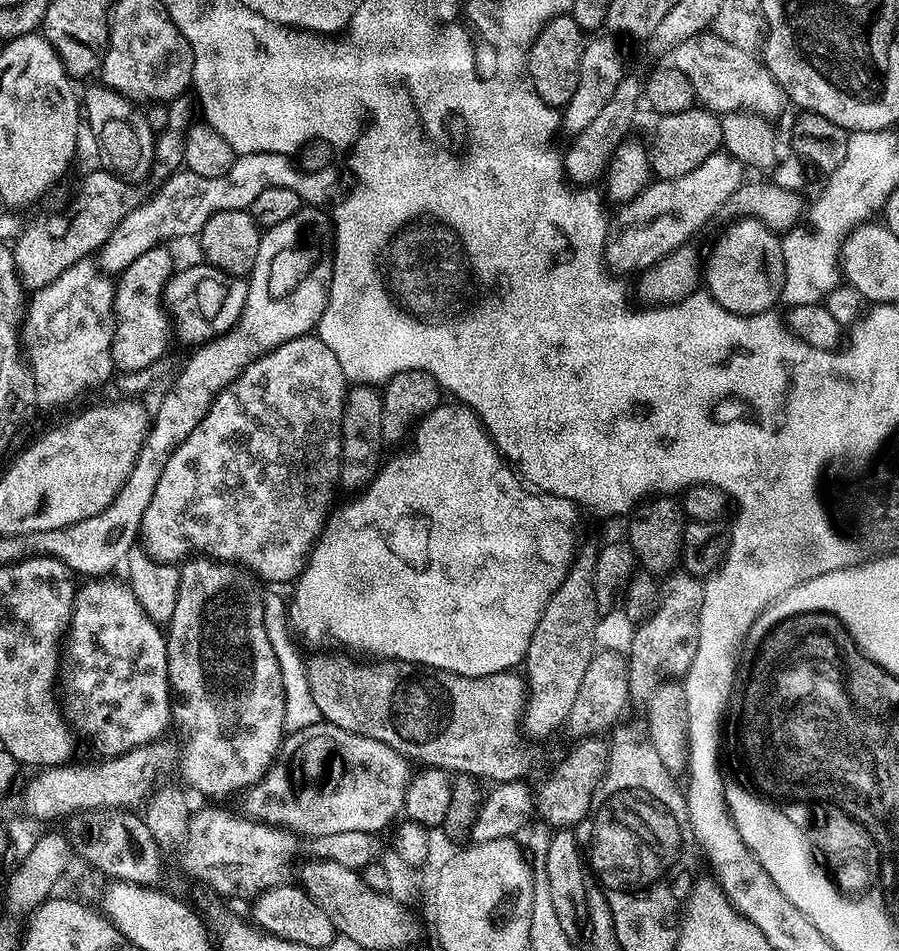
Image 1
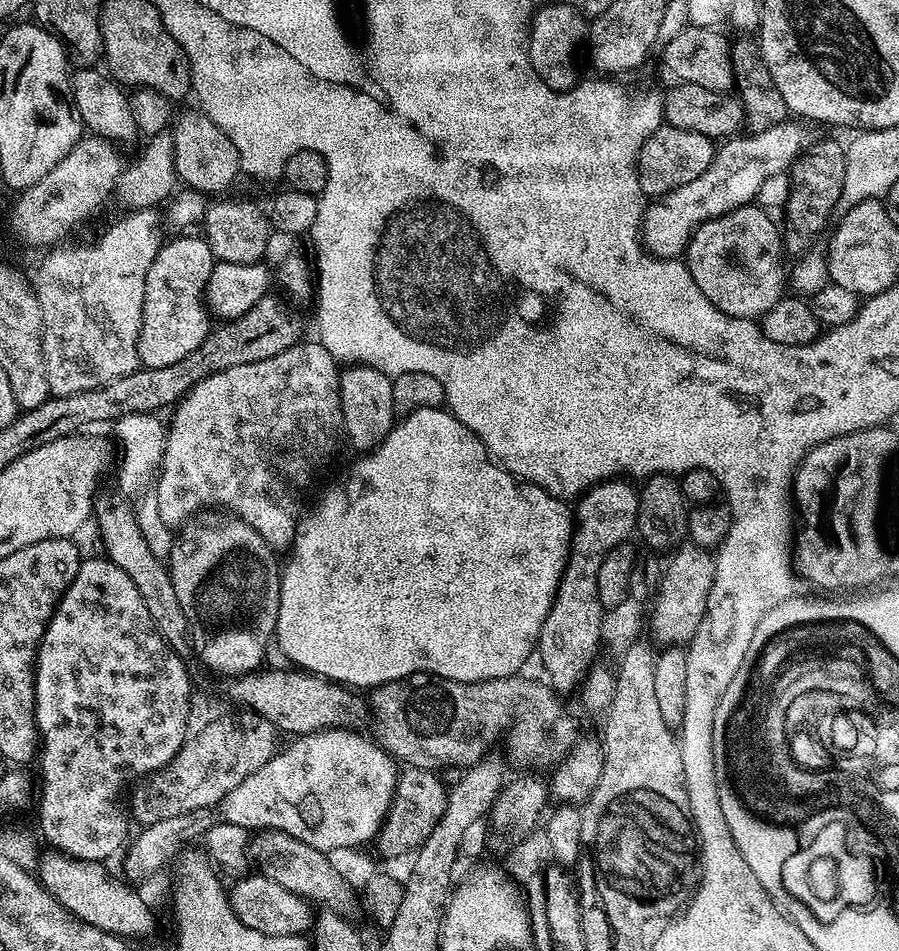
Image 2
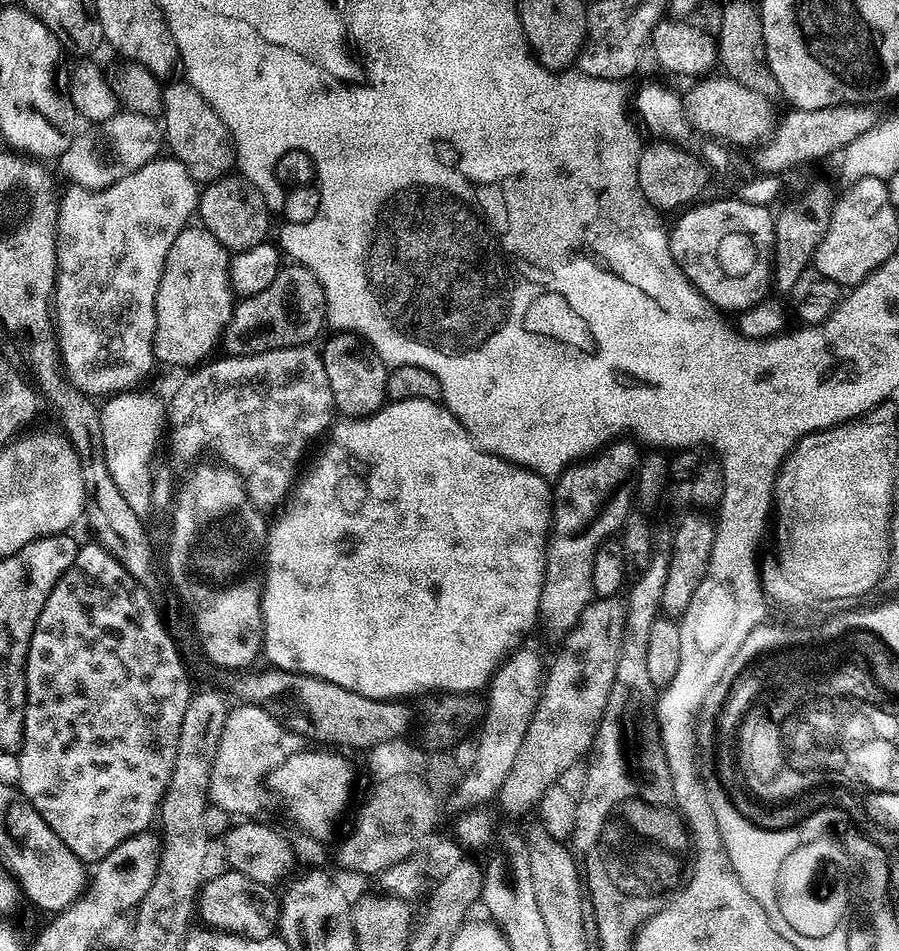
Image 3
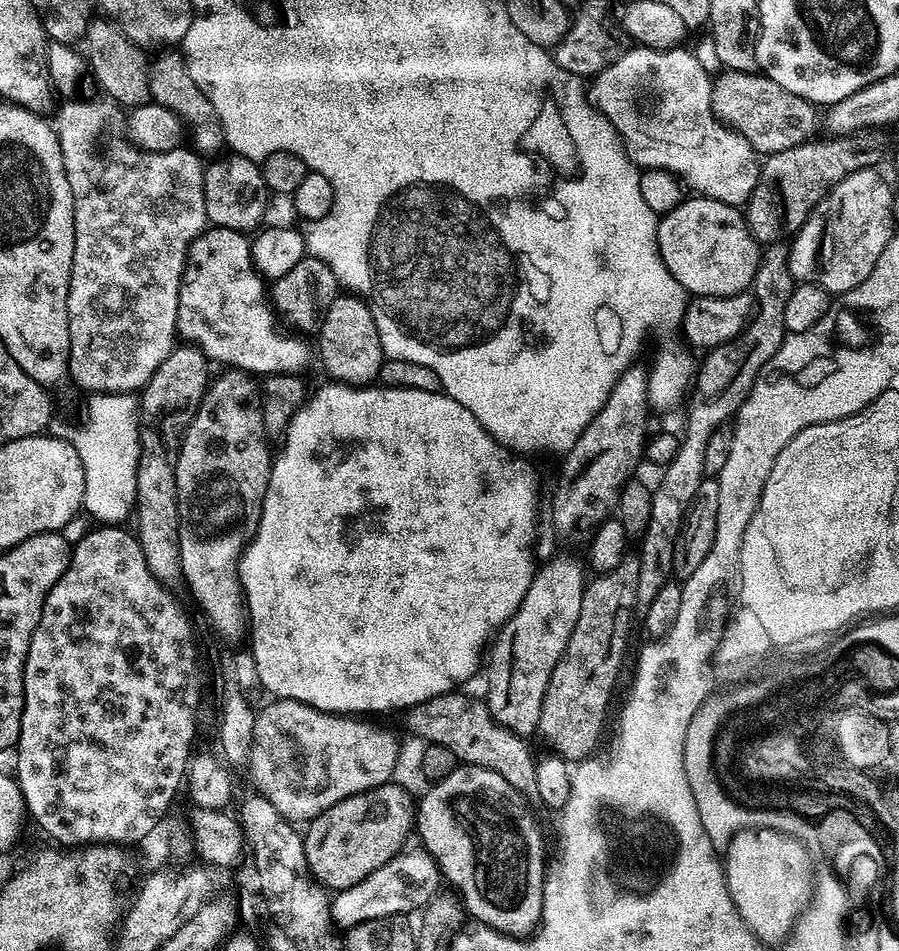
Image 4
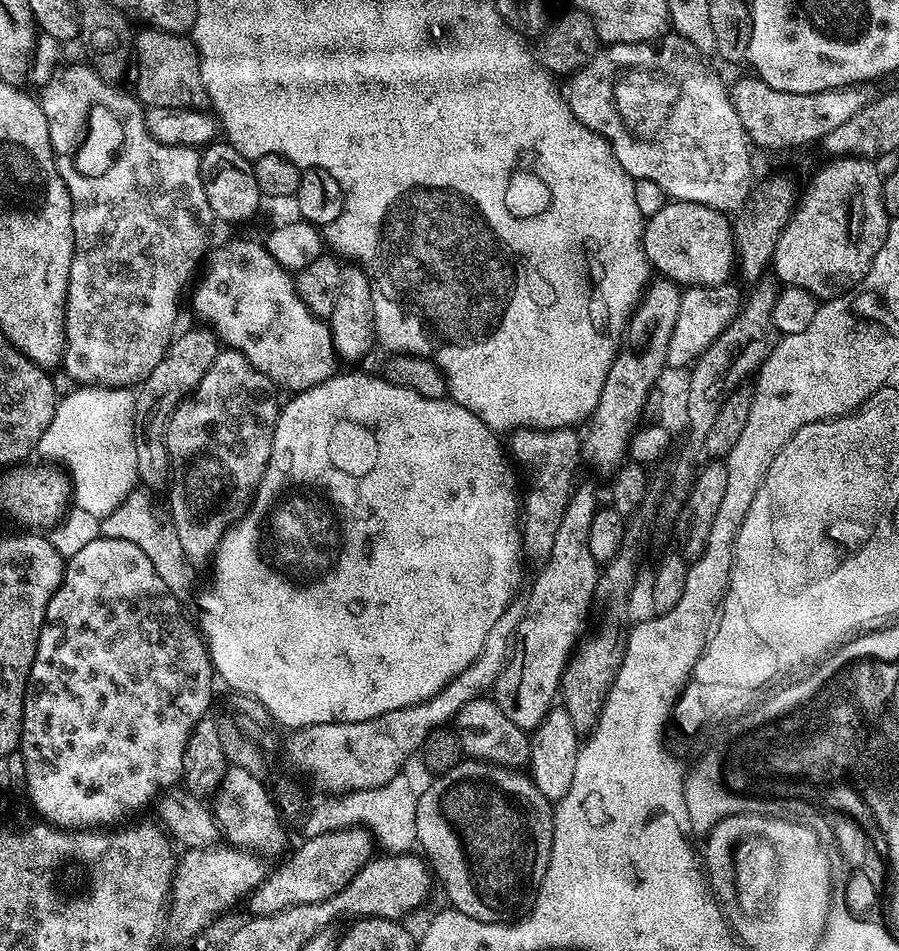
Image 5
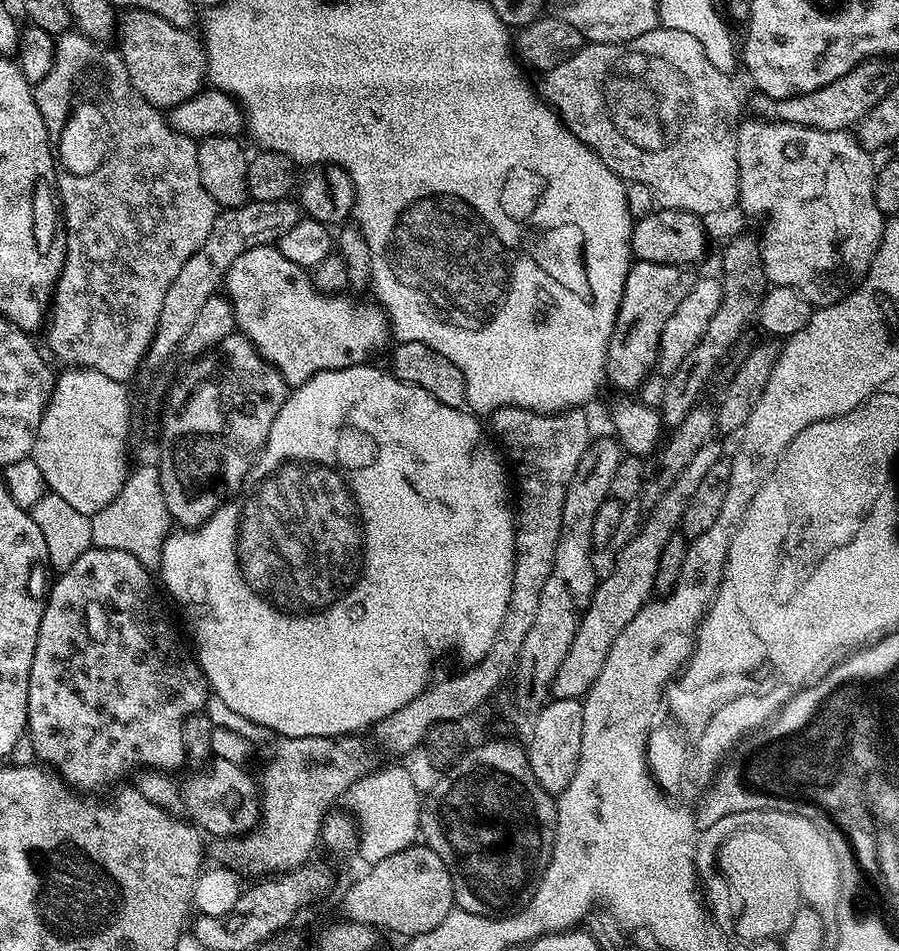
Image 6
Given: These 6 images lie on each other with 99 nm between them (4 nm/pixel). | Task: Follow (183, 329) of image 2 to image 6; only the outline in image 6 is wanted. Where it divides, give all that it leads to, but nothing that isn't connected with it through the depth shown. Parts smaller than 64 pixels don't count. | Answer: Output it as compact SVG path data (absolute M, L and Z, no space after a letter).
M271 244L254 246L243 252L224 275L222 288L231 299L237 329L260 351L262 358L269 360L284 375L289 386L302 385L314 378L314 374L326 370L367 364L375 352L389 347L388 339L391 341L394 336L388 314L379 303L356 305L354 301L347 300L347 295L320 291L306 269L290 262L290 258L286 258L279 247Z

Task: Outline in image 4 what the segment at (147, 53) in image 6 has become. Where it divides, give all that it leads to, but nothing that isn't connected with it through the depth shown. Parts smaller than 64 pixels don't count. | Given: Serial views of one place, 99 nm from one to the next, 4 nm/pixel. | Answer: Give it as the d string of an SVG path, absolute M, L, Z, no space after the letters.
M168 50L157 56L160 57L157 60L155 57L148 69L152 100L166 106L166 110L174 113L183 125L183 130L190 144L192 140L191 147L201 157L215 157L225 147L224 131L220 125L219 112L214 110L210 98L204 93L203 88L198 86L198 82L194 78L190 78L184 57L179 51Z

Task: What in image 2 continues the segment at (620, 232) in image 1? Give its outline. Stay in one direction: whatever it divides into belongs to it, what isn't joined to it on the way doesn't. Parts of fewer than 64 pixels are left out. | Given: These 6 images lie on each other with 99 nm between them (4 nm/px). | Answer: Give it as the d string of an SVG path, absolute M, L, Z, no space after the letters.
M789 118L783 124L775 124L761 132L752 132L748 136L737 134L725 139L721 143L724 145L715 149L708 168L702 170L694 182L686 182L686 186L665 192L662 198L645 207L642 221L642 243L645 249L653 256L679 257L687 249L688 239L700 224L753 203L766 178L788 172L792 163L808 151L814 136L803 126L803 123Z

